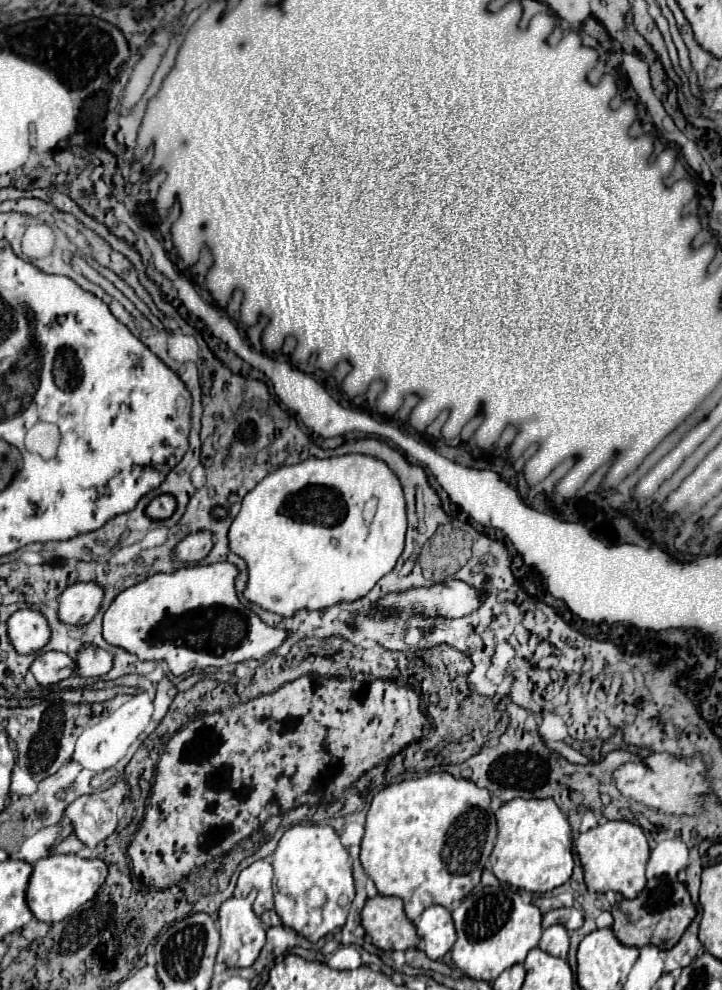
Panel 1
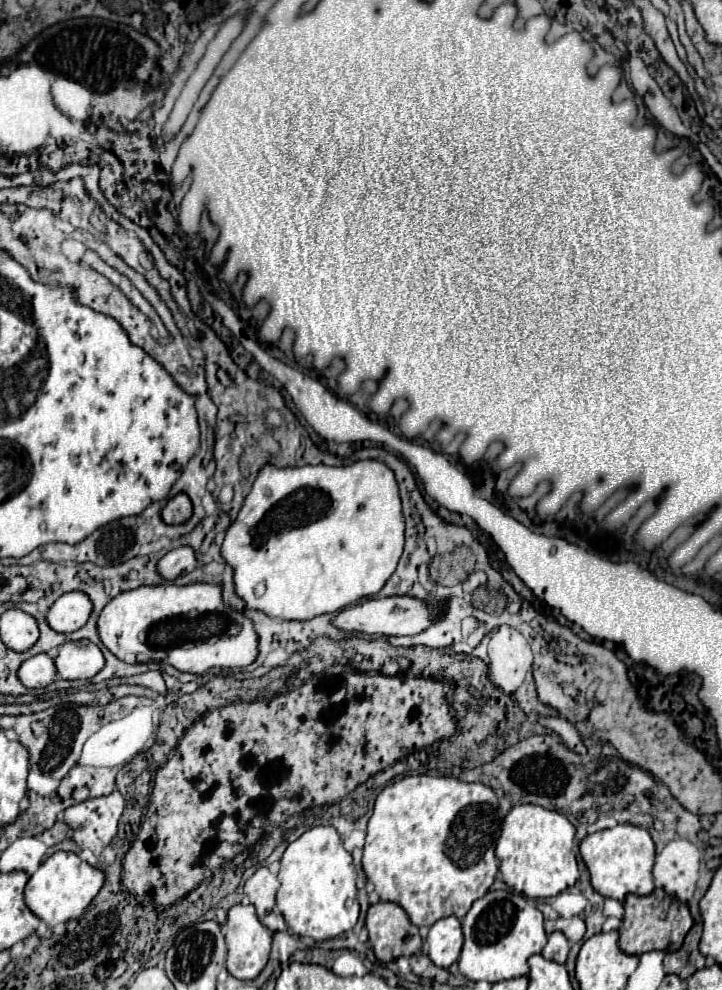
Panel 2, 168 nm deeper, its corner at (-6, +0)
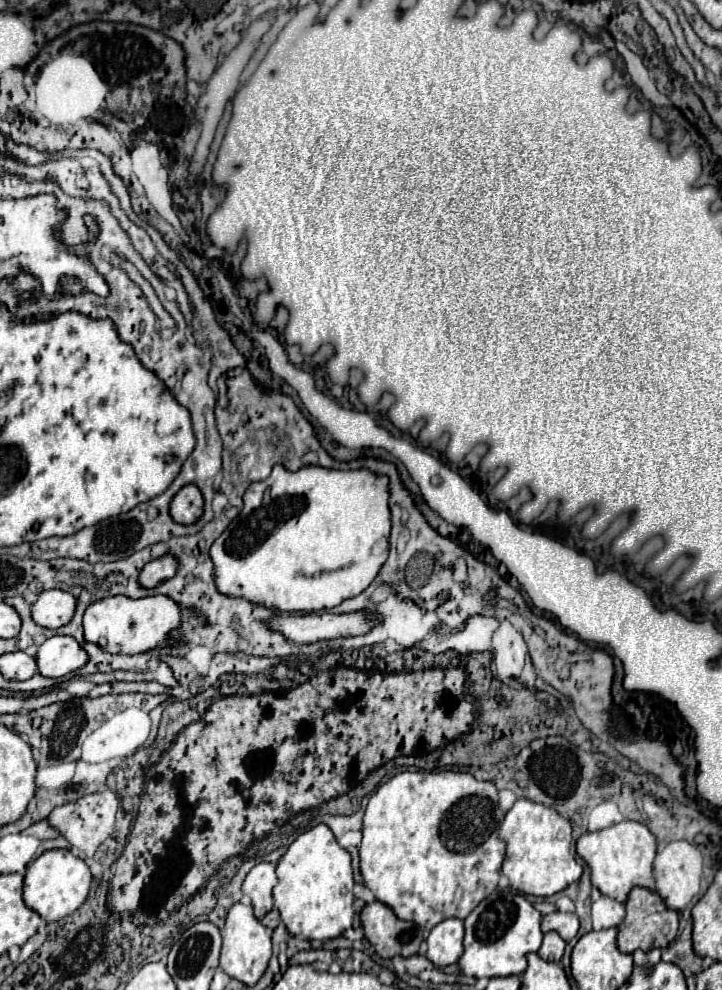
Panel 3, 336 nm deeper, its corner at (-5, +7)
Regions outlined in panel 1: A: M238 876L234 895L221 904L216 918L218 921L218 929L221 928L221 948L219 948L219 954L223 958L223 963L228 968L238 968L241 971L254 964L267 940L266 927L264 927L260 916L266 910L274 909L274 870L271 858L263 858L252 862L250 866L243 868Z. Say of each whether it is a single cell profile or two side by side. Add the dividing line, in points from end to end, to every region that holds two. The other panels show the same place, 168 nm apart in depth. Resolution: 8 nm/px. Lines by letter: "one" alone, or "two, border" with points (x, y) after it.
A: two, border (234, 895), (243, 896), (252, 891), (254, 896), (251, 907), (259, 916)

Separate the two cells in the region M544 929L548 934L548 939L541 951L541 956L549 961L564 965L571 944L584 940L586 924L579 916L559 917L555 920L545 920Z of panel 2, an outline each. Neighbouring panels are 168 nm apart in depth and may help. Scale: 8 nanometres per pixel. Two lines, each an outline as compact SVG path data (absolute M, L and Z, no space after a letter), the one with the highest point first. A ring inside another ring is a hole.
M579 916L570 918L559 917L555 920L545 920L544 929L548 935L552 932L561 932L561 934L565 935L565 938L572 944L584 940L586 924Z
M552 932L548 935L547 944L541 951L541 956L549 961L564 965L567 961L570 946L571 943L565 938L565 935L561 932Z

